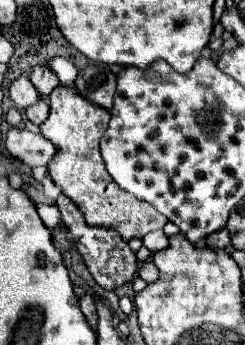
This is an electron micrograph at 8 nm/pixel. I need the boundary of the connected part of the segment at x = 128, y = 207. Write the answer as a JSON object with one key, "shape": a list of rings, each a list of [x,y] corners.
{"shape":[[[57,86],[49,94],[49,118],[41,124],[41,134],[47,136],[57,148],[53,160],[47,164],[49,176],[61,188],[65,196],[69,196],[91,226],[105,226],[117,230],[125,242],[131,238],[143,238],[151,230],[163,230],[167,218],[155,210],[151,204],[135,198],[133,194],[121,190],[113,178],[109,176],[101,152],[99,140],[105,132],[105,124],[109,124],[109,110],[89,102],[75,88]]]}

